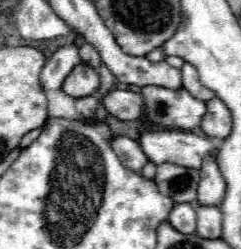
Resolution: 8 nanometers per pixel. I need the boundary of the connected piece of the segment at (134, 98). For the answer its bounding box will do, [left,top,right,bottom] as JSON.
[103,89,141,121]

